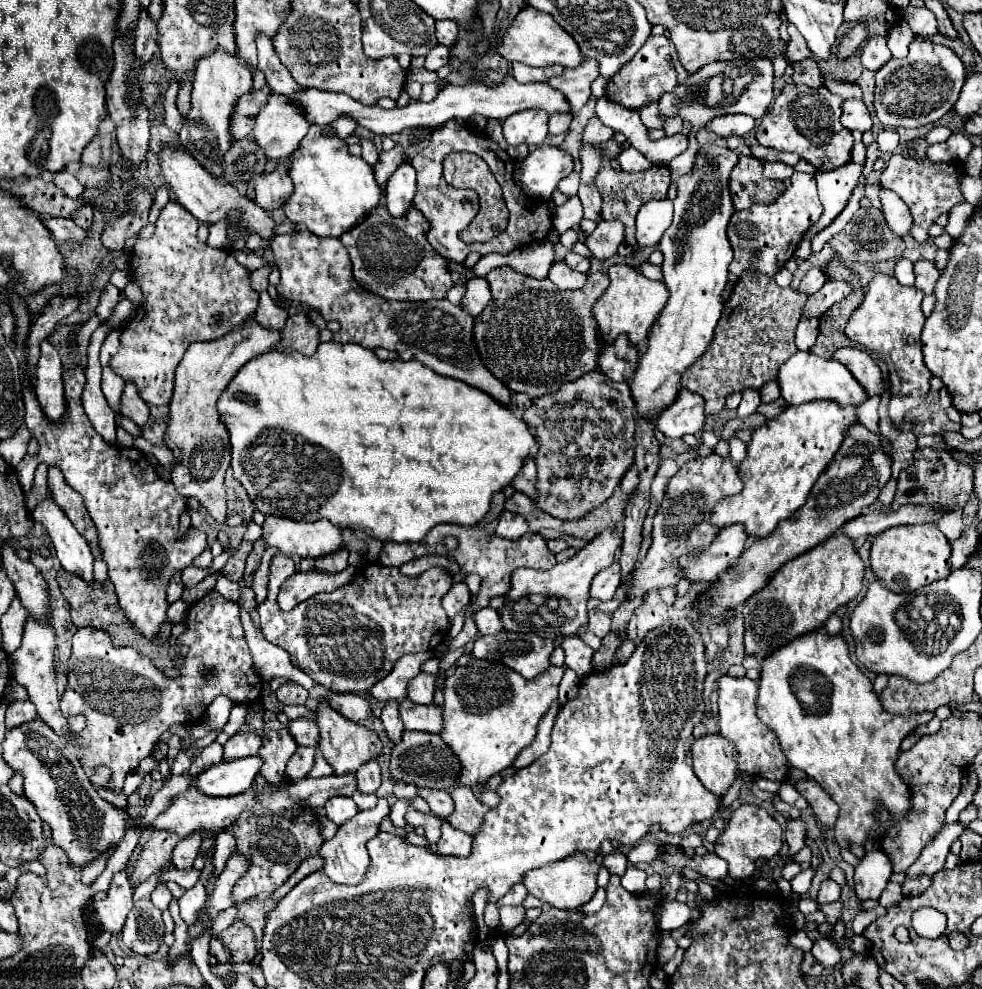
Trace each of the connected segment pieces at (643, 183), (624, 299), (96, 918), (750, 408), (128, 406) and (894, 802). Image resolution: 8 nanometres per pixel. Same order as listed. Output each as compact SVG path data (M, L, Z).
M610 139L606 143L600 143L596 145L600 148L605 156L602 159L600 169L596 173L596 187L602 195L602 219L618 219L624 223L624 241L628 245L636 245L636 237L634 237L634 221L636 221L636 215L640 211L640 207L646 203L646 201L652 201L652 199L664 199L666 197L666 191L668 191L668 185L670 185L670 169L666 165L652 165L650 169L646 171L640 171L640 173L618 173L610 167L610 158L606 156L616 156L622 151L622 145Z
M624 263L612 265L608 269L608 275L610 275L610 287L594 307L600 335L604 341L614 341L618 335L626 333L630 343L638 345L640 341L646 341L652 323L656 321L660 309L668 299L668 289L662 281L650 281L640 271Z
M120 871L112 879L108 897L104 901L94 901L90 921L100 933L108 931L116 935L120 933L130 909L132 909L132 887L126 879L126 871Z
M744 389L744 391L742 391L742 403L740 403L740 407L736 409L736 413L738 413L740 419L746 419L746 417L750 417L752 413L756 413L756 407L758 407L758 405L760 405L760 393L754 391L754 389Z
M126 381L120 403L122 403L120 411L126 417L130 417L136 425L144 425L148 421L148 405L142 401L142 397L138 395L138 389L132 381Z
M820 627L816 633L806 633L804 637L796 637L796 641L788 641L788 645L784 645L784 649L776 649L772 657L764 657L758 683L756 713L778 735L788 763L806 771L806 775L816 779L820 787L838 803L840 813L836 821L836 841L840 847L864 845L870 835L880 837L886 831L872 815L878 803L884 803L888 807L892 821L898 821L906 815L910 807L910 787L896 773L894 763L900 755L898 749L902 739L912 733L916 725L928 723L934 715L916 713L910 717L898 717L884 711L878 695L872 691L870 679L862 675L860 669L852 663L844 637L828 635L826 629Z

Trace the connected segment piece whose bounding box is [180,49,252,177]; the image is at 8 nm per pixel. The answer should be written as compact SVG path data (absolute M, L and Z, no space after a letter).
M216 49L208 57L202 57L196 63L196 73L192 81L192 95L190 95L190 113L184 117L184 125L180 131L180 143L184 149L200 161L214 177L222 177L222 161L224 153L230 149L230 115L234 111L234 103L244 93L252 89L252 69L250 65L224 49Z

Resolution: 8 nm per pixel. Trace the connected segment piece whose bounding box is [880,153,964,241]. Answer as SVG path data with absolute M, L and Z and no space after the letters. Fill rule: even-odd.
M894 153L888 159L886 169L882 171L882 179L880 179L880 187L884 189L892 189L894 193L900 195L900 199L904 199L904 203L910 209L912 215L912 229L910 235L916 241L926 241L928 239L928 229L932 223L936 223L936 219L950 211L956 203L962 203L962 191L958 187L958 177L964 175L964 169L956 163L932 163L928 159L916 161L914 157L904 157Z

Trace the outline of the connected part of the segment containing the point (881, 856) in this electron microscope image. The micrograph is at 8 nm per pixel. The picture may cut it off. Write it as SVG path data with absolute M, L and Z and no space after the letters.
M880 849L866 851L854 867L854 889L860 899L878 899L892 875L892 861Z

